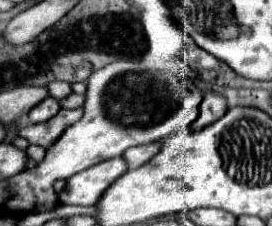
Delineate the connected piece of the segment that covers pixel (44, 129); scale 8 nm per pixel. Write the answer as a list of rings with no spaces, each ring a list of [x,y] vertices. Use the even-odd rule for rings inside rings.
[[[60,109],[54,119],[48,119],[46,123],[28,123],[18,127],[18,135],[28,139],[30,143],[50,147],[66,127],[76,123],[82,117],[82,109]]]

